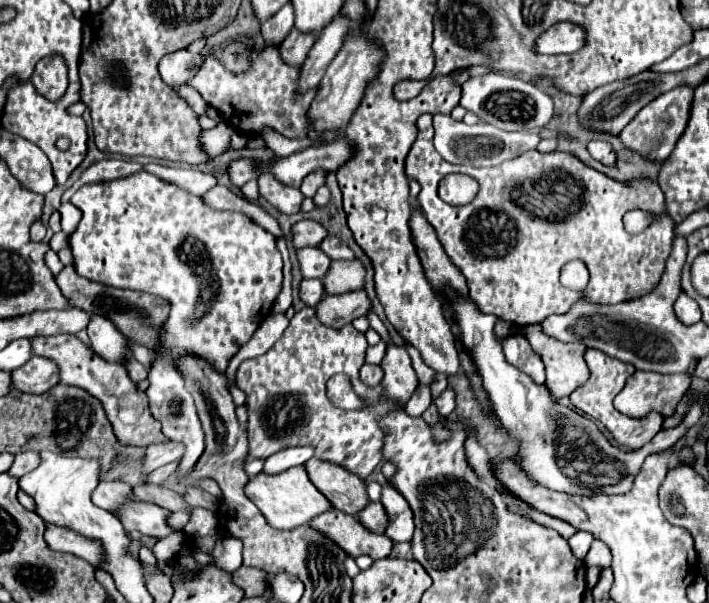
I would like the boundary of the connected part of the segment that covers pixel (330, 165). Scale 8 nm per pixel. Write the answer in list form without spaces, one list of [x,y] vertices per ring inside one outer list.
[[[343,138],[343,140],[337,140],[337,142],[329,142],[325,146],[305,148],[297,154],[279,158],[277,162],[271,162],[269,174],[277,176],[281,184],[287,184],[291,188],[299,188],[301,180],[309,172],[313,172],[317,168],[327,170],[327,172],[335,172],[351,156],[353,156],[351,144],[347,144],[347,138]]]

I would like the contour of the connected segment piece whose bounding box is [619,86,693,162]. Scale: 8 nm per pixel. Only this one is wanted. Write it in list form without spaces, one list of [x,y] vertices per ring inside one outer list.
[[[679,86],[675,90],[661,94],[659,98],[649,102],[643,110],[639,110],[639,114],[619,132],[619,140],[623,142],[623,146],[637,152],[641,158],[649,162],[663,162],[671,154],[675,142],[681,138],[681,134],[687,128],[691,100],[693,100],[693,90],[687,86]]]

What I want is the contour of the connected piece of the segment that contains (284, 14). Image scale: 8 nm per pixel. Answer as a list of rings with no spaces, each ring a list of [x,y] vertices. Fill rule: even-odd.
[[[287,4],[261,26],[261,34],[267,46],[279,46],[287,38],[287,32],[291,32],[291,28],[293,28],[293,8],[291,4]]]

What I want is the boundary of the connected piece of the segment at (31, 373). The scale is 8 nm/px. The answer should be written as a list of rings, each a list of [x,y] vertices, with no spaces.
[[[33,356],[23,368],[11,372],[13,390],[29,394],[43,394],[49,388],[53,388],[57,380],[59,380],[59,370],[55,362],[41,356]]]

